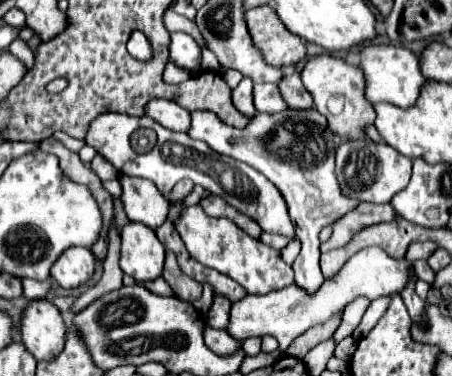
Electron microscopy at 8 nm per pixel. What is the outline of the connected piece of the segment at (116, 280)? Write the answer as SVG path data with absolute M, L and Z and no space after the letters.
M108 234L108 254L104 260L104 274L100 282L92 288L88 288L72 306L72 312L80 312L80 308L86 308L90 302L94 302L98 296L104 296L110 290L118 290L122 286L122 268L120 268L120 238L118 234Z

